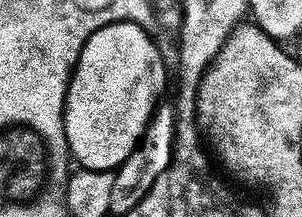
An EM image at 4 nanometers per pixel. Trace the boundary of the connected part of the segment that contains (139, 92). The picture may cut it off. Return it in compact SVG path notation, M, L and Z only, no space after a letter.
M116 22L96 30L84 42L63 106L69 155L78 168L117 170L145 134L166 84L166 64L150 35L132 22Z

